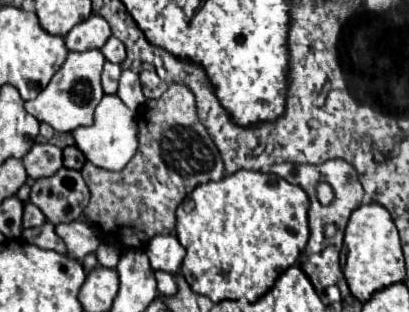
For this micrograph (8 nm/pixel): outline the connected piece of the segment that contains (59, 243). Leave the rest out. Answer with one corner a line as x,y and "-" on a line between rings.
45,222
41,228
25,230
25,232
23,232
23,238
25,238
29,244
35,244
35,246
39,246
39,248
55,250
55,252
59,252
59,254
67,254
67,246
65,246
65,242
55,234
51,222

